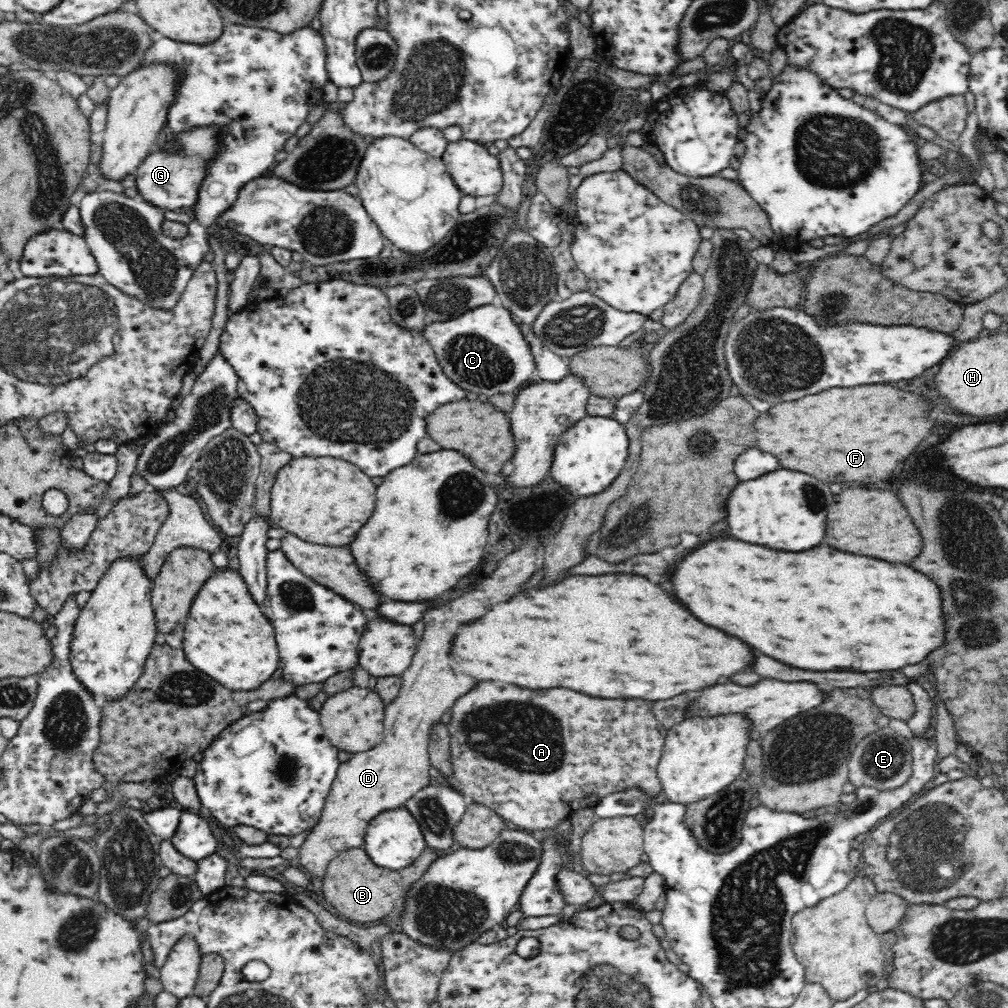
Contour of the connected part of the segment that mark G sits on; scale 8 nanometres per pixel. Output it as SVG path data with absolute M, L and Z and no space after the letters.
M198 127L182 133L178 138L177 153L162 153L155 149L135 172L138 196L146 203L165 210L191 209L198 200L198 186L206 176L206 164L218 152L218 131L212 127Z

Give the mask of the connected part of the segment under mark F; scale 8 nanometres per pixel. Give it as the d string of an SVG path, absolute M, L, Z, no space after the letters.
M858 386L858 388L830 388L826 392L805 396L798 400L771 405L768 412L754 420L754 444L761 452L774 454L782 468L806 472L826 484L834 482L882 482L896 466L906 460L914 448L930 434L932 422L926 418L926 402L922 396L896 390L892 386Z

